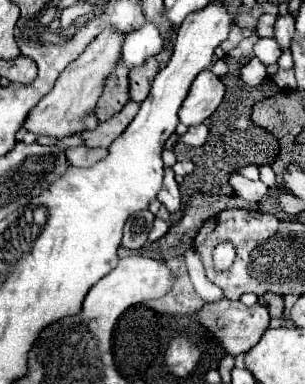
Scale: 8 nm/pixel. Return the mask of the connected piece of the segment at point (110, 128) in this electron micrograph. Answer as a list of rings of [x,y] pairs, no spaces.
[[[128,101],[128,105],[120,113],[116,113],[112,119],[108,119],[106,123],[98,123],[98,127],[92,129],[92,131],[84,131],[84,135],[82,135],[84,145],[88,145],[88,147],[108,147],[130,125],[130,121],[138,113],[138,109],[140,109],[140,103]]]

